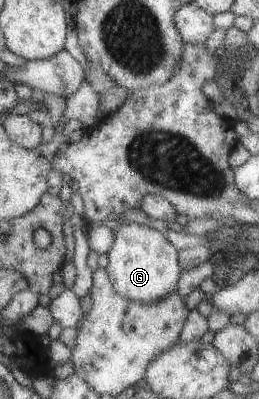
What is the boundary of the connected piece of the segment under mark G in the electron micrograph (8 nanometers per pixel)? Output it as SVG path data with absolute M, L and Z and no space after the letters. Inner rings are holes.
M121 221L113 223L112 229L113 241L104 270L113 291L139 303L149 303L173 292L181 273L176 247L152 225Z

